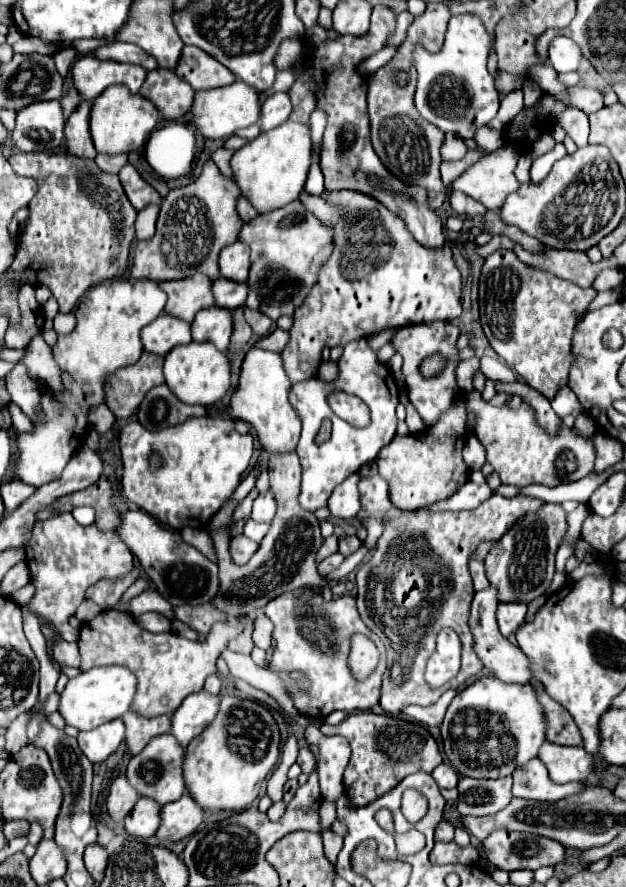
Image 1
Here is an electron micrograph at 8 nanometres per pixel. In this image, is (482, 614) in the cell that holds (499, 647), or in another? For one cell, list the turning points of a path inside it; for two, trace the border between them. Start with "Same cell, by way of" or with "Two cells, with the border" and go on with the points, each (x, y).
Same cell, by way of (489, 630)

